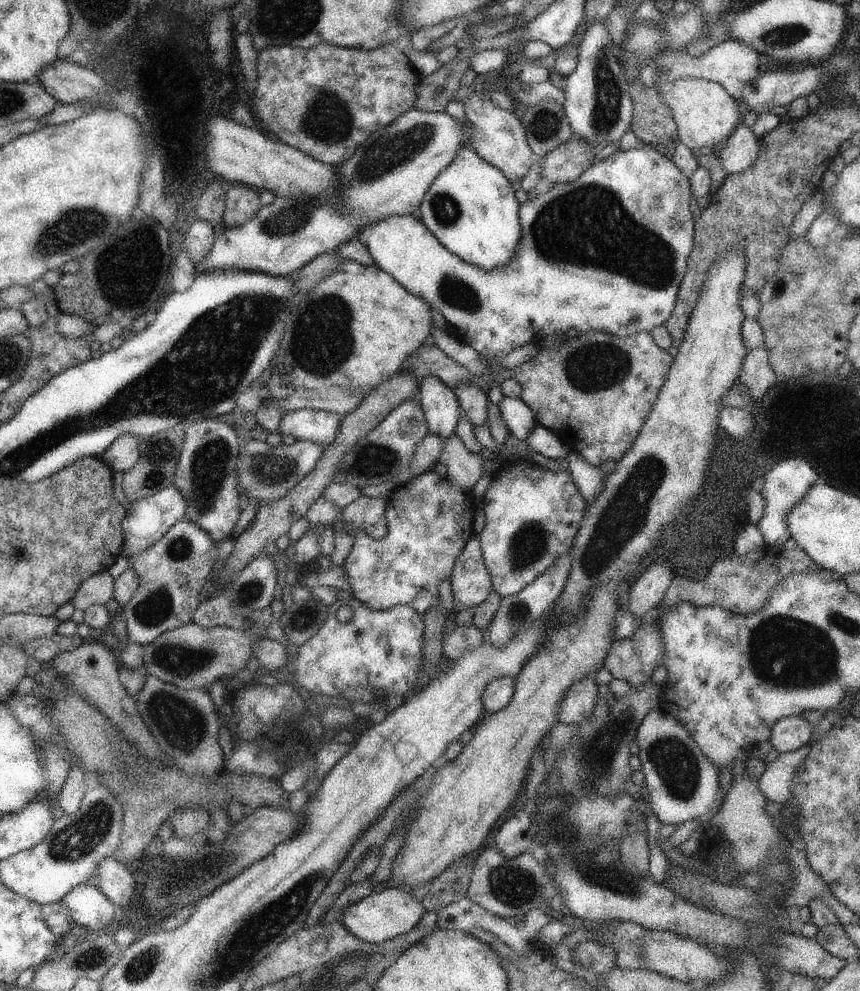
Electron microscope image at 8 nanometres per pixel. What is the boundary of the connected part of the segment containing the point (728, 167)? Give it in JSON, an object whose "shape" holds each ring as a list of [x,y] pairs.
{"shape":[[[740,123],[734,134],[728,138],[722,149],[718,150],[718,159],[726,174],[737,174],[747,170],[758,158],[760,139],[751,128]]]}

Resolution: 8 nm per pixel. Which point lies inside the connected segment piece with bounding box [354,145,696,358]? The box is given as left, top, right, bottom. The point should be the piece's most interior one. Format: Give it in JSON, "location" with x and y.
{"location":[608,252]}

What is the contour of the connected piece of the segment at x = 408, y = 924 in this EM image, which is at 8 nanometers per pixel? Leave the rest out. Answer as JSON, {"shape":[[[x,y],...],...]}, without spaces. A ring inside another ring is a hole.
{"shape":[[[380,889],[370,897],[348,907],[342,914],[340,923],[355,938],[382,945],[396,936],[410,932],[421,920],[425,920],[426,915],[421,902],[412,897],[407,890],[401,892],[398,889]]]}

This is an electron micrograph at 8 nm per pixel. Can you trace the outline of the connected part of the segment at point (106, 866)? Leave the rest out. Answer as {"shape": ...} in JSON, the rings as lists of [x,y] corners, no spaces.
{"shape":[[[114,855],[104,857],[96,866],[99,876],[98,890],[103,893],[118,911],[127,910],[135,890],[135,880],[122,862]]]}

